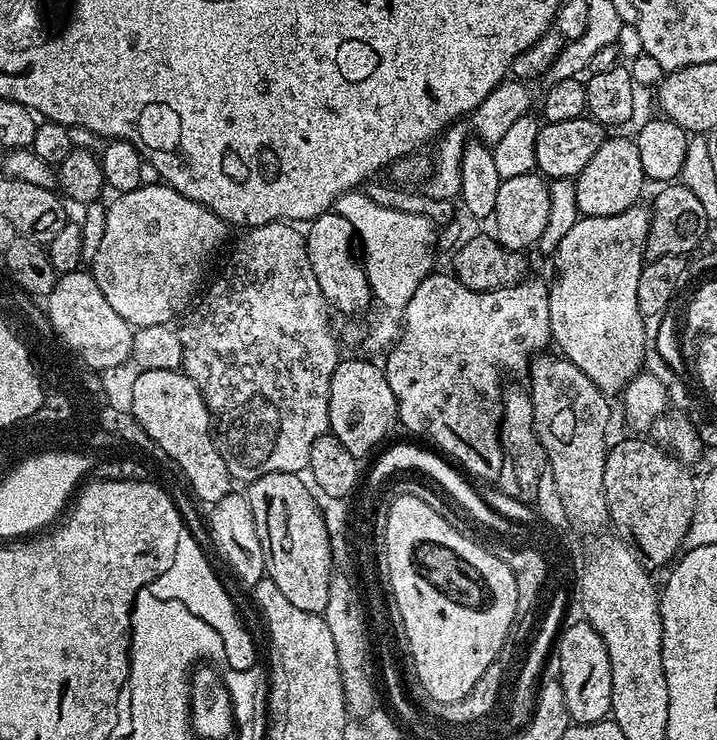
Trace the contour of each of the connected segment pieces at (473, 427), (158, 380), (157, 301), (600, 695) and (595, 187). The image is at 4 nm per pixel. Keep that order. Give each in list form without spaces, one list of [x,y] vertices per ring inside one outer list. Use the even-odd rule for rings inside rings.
[[[433,271],[422,286],[414,290],[410,302],[406,302],[402,310],[404,324],[402,320],[396,343],[382,360],[386,382],[390,382],[390,390],[394,390],[399,423],[405,424],[414,435],[433,440],[437,444],[435,447],[455,461],[469,477],[488,480],[484,482],[496,482],[500,471],[506,468],[506,453],[500,442],[501,413],[498,411],[504,375],[507,372],[527,373],[534,357],[543,353],[552,340],[550,288],[547,283],[532,279],[524,278],[518,284],[489,292],[475,292],[455,275]]]
[[[140,370],[134,381],[134,394],[130,398],[130,404],[131,419],[140,424],[160,452],[164,451],[180,467],[181,474],[188,479],[187,487],[201,505],[214,505],[233,491],[234,481],[228,472],[224,454],[214,439],[212,416],[208,413],[198,386],[194,386],[192,379],[183,370]]]
[[[163,182],[155,183],[145,183],[133,192],[117,195],[116,201],[107,205],[106,234],[102,234],[102,246],[98,246],[98,254],[90,261],[90,271],[98,282],[98,290],[102,290],[102,298],[106,298],[110,307],[126,318],[133,329],[171,325],[177,317],[187,312],[205,283],[204,271],[212,255],[219,250],[220,243],[230,232],[229,225],[206,206],[178,194],[178,190]]]
[[[577,619],[577,624],[565,627],[559,633],[558,643],[554,648],[554,657],[560,663],[558,679],[562,686],[562,694],[566,694],[566,710],[572,724],[597,724],[599,720],[609,719],[612,711],[612,671],[610,670],[610,654],[606,650],[606,642],[594,630],[594,626],[587,620]]]
[[[624,136],[605,138],[598,146],[598,154],[586,162],[586,170],[574,177],[576,201],[580,216],[609,216],[622,214],[622,210],[635,208],[641,203],[646,177],[642,170],[642,157],[638,154],[635,139]]]

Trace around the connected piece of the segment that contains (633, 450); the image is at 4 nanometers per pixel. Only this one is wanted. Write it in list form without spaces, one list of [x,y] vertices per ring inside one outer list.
[[[620,440],[611,445],[606,458],[606,474],[602,474],[602,486],[606,490],[606,506],[611,527],[616,527],[621,537],[631,544],[637,556],[649,569],[663,564],[671,565],[681,555],[684,539],[690,530],[690,522],[696,509],[697,477],[692,477],[687,467],[676,459],[671,451],[659,448],[648,440]]]

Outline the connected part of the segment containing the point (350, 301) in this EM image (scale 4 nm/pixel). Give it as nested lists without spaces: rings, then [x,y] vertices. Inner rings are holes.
[[[335,210],[323,212],[321,216],[311,221],[306,228],[310,266],[314,266],[314,274],[318,278],[318,286],[322,290],[325,300],[333,309],[338,308],[346,315],[364,312],[373,307],[374,297],[368,285],[368,275],[364,273],[364,265],[352,253],[354,248],[354,233],[350,222],[342,218]]]

